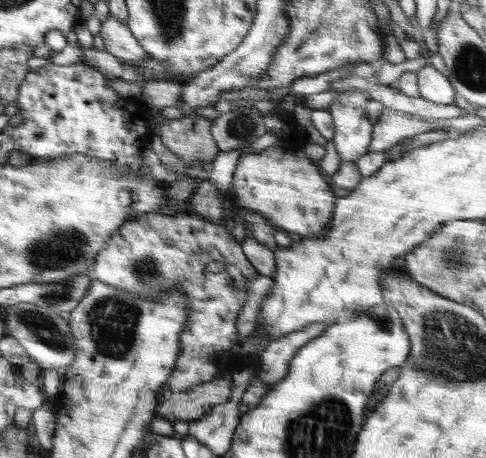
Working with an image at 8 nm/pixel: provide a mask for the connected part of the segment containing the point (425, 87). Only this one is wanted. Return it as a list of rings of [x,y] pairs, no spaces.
[[[422,64],[417,71],[418,90],[424,100],[439,105],[453,103],[455,90],[448,77],[440,73],[432,64]]]

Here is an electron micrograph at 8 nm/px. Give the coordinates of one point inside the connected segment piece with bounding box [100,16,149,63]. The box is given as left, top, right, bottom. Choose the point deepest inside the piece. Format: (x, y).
(119, 41)

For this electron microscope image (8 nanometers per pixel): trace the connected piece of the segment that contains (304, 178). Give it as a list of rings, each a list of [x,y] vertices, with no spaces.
[[[302,144],[292,152],[271,146],[258,154],[244,154],[233,175],[233,188],[241,208],[258,212],[270,224],[305,238],[322,238],[326,234],[338,198],[319,164],[304,154]]]

